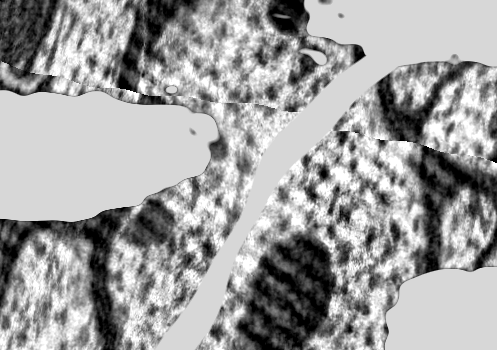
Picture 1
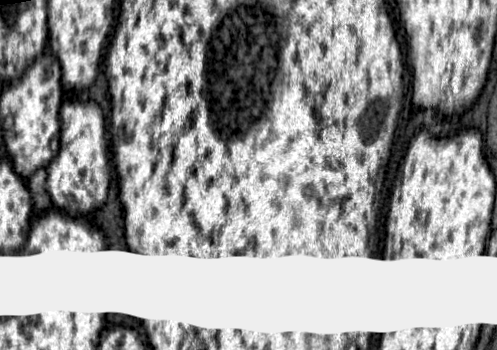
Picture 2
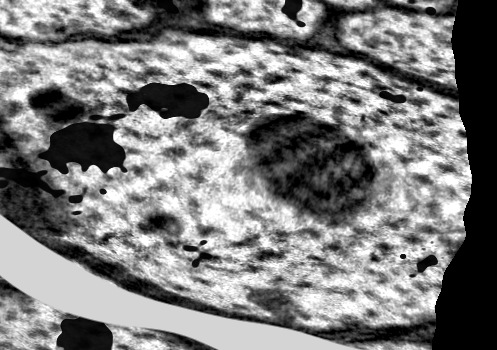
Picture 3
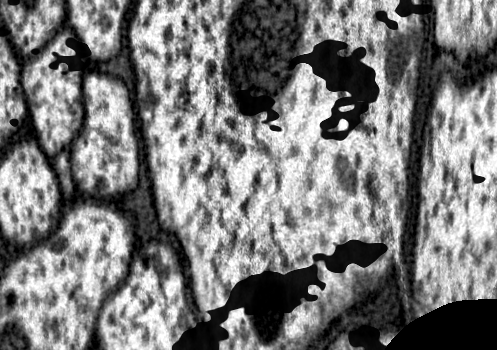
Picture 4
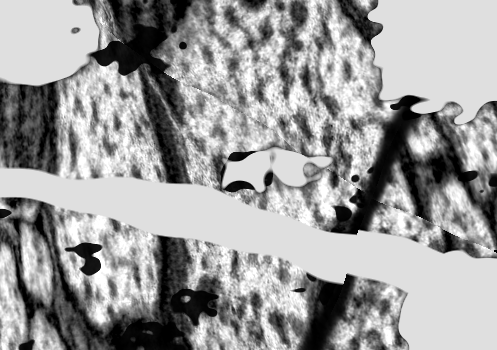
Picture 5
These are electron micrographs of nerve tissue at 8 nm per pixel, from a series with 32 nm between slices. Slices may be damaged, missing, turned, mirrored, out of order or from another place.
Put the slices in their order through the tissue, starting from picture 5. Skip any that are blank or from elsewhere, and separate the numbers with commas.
5, 1, 2, 4, 3

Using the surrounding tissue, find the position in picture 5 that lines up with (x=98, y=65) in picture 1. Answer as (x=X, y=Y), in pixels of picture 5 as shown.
(x=122, y=124)

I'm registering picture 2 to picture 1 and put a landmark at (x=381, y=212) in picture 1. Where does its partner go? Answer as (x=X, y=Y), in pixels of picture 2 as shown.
(x=161, y=171)

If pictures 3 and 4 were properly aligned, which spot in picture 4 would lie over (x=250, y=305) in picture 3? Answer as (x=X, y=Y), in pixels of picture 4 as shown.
(x=408, y=72)

